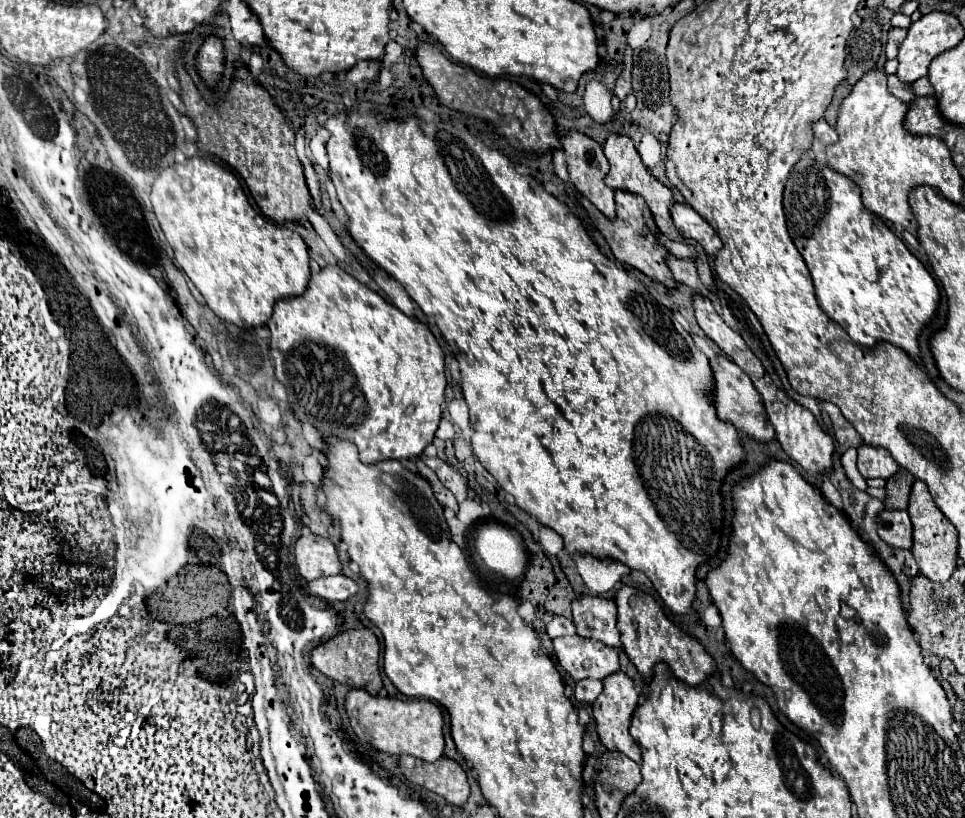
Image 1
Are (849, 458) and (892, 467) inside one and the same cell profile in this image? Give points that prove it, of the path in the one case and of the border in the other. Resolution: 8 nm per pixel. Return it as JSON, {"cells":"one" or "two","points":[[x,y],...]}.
{"cells":"two","points":[[857,449],[858,462],[856,462],[856,466],[858,466],[858,472],[860,472],[862,478],[864,478],[864,480],[867,480]]}

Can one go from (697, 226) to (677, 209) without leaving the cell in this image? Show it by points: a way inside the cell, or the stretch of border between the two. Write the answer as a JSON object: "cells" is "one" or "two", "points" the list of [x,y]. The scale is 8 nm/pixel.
{"cells":"one","points":[[697,228],[689,226]]}

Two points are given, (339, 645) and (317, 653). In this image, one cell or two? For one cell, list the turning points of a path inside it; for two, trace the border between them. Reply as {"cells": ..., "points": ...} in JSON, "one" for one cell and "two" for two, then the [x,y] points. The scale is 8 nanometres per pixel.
{"cells":"one","points":[[330,656]]}

